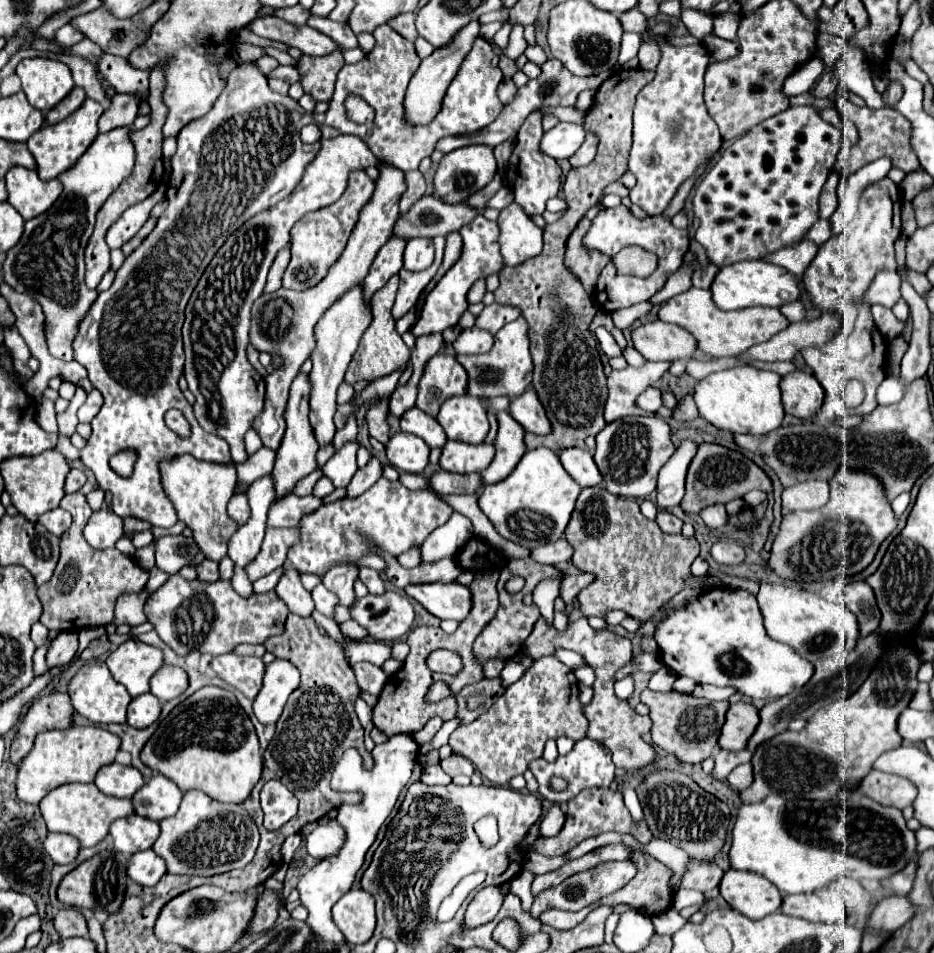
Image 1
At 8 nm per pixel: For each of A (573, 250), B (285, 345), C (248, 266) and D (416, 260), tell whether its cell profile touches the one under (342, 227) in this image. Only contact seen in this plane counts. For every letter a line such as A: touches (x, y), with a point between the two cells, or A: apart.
A: apart
B: touches (342, 250)
C: touches (327, 205)
D: apart

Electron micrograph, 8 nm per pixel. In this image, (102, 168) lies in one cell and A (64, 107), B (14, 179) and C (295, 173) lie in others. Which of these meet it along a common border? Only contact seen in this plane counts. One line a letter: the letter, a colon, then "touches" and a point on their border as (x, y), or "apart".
A: apart
B: touches (52, 204)
C: touches (78, 324)

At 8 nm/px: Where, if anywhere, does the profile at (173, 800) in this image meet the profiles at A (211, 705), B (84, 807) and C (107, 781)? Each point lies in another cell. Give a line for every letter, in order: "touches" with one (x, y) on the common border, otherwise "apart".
A: touches (171, 780)
B: touches (133, 805)
C: touches (138, 790)

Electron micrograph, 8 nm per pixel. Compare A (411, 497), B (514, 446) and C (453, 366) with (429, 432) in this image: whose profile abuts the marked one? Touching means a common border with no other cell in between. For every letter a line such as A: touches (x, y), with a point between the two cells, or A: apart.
A: apart
B: apart
C: touches (425, 411)

